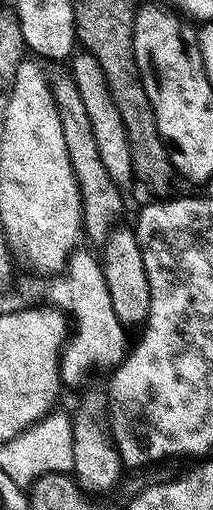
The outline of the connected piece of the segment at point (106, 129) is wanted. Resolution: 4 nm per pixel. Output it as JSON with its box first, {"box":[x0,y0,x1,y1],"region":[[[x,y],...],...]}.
{"box":[68,50,136,190],"region":[[[85,50],[75,51],[68,67],[68,75],[76,82],[76,90],[80,90],[80,99],[88,110],[88,119],[92,121],[92,134],[96,137],[100,162],[104,162],[104,170],[108,170],[108,178],[112,178],[112,182],[116,182],[123,190],[129,189],[129,184],[135,183],[136,177],[132,166],[132,150],[128,150],[128,130],[124,130],[124,121],[116,110],[116,102],[112,102],[104,70],[100,70],[100,62],[96,62],[96,58],[92,58],[92,54]]]}

